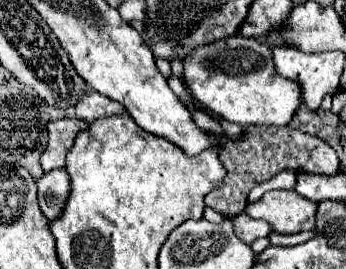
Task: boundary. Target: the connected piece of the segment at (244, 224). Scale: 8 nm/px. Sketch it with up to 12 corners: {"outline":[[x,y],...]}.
{"outline":[[247,213],[231,217],[235,235],[251,245],[267,237],[271,225]]}

